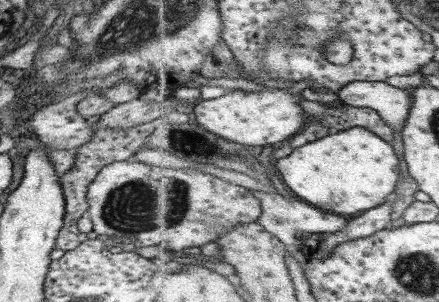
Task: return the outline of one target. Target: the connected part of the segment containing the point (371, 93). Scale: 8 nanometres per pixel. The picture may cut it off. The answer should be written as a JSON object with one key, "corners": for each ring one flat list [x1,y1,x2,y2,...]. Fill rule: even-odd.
{"corners":[[353,81,337,93,344,104,374,109,393,130,401,132,413,107,413,94,383,81]]}

